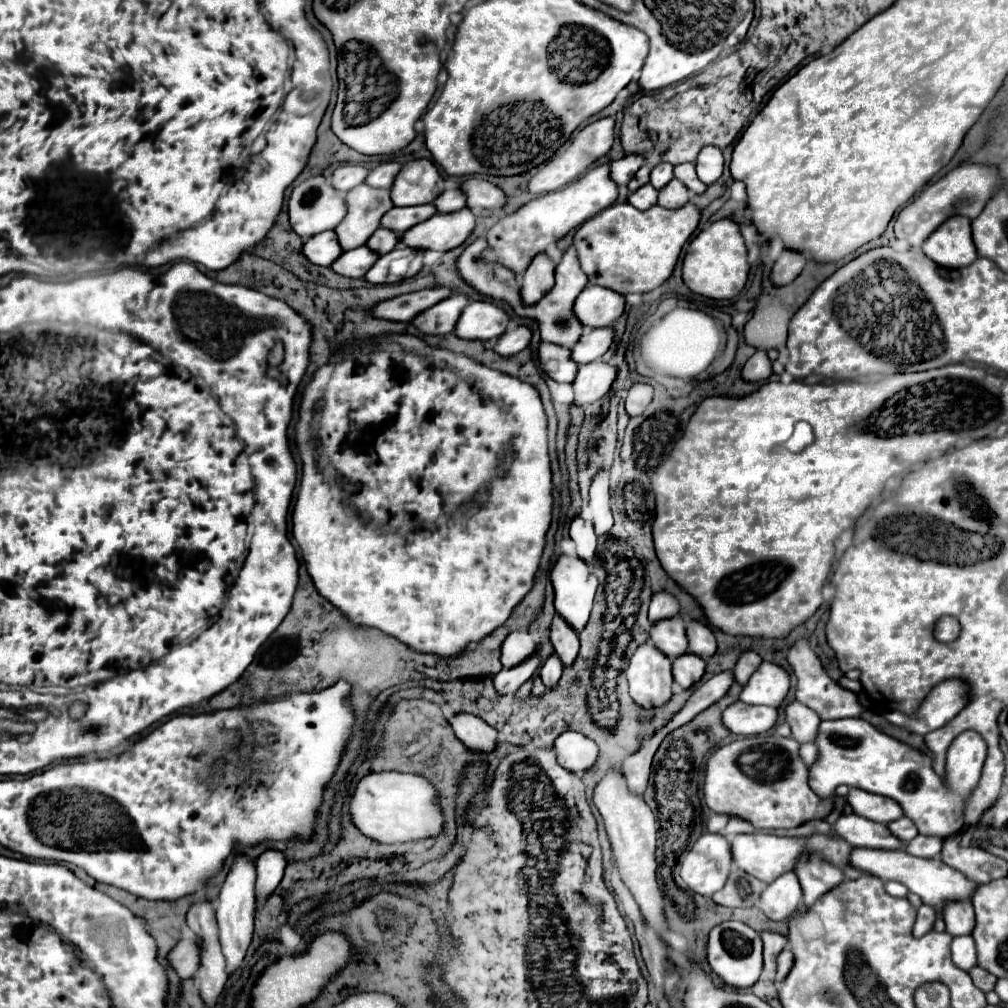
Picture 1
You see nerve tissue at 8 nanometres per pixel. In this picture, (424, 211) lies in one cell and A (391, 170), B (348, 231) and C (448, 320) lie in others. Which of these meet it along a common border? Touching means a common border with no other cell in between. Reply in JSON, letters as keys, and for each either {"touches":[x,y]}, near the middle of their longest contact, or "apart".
{"A":"apart","B":{"touches":[384,214]},"C":"apart"}

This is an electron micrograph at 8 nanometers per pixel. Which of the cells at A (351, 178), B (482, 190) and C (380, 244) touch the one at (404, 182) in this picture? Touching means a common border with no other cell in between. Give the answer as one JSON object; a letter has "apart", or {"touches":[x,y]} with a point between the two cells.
{"A":"apart","B":"apart","C":"apart"}

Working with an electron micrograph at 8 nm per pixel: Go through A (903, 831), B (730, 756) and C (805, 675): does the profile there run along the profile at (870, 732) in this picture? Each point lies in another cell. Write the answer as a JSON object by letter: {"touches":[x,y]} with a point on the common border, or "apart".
{"A":{"touches":[913,823]},"B":{"touches":[813,789]},"C":{"touches":[833,719]}}

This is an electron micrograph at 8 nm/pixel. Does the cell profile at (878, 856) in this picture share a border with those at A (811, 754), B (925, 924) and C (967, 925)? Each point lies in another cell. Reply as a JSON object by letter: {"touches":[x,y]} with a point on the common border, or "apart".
{"A":"apart","B":{"touches":[934,915]},"C":{"touches":[950,904]}}

